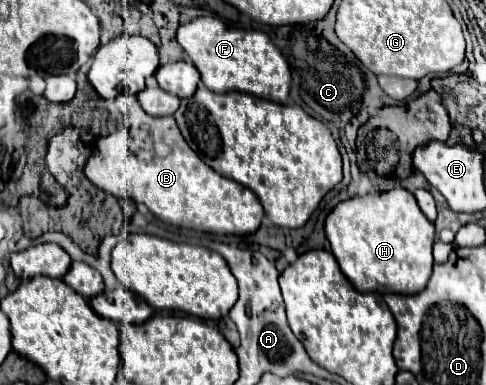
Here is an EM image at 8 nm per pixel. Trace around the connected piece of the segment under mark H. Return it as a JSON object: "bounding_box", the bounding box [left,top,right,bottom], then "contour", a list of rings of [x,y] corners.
{"bounding_box":[325,187,435,295],"contour":[[[397,187],[385,193],[371,191],[363,197],[351,197],[343,203],[339,203],[325,219],[325,235],[331,243],[333,255],[343,271],[343,275],[353,283],[353,287],[361,293],[401,293],[401,295],[413,295],[417,291],[425,289],[425,283],[429,281],[431,267],[433,267],[433,243],[435,243],[435,225],[425,219],[421,213],[415,197],[411,191]]]}

